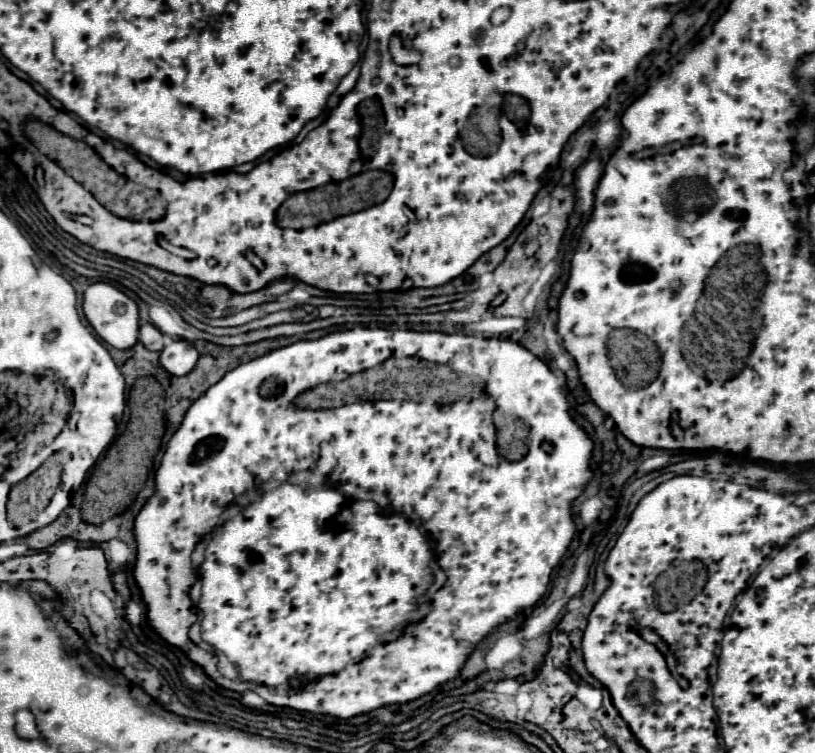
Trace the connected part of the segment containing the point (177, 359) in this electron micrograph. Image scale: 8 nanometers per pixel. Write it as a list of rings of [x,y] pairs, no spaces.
[[[169,340],[167,346],[161,350],[159,364],[173,376],[185,376],[193,370],[193,366],[197,364],[197,358],[199,354],[193,348],[193,344],[185,340]]]

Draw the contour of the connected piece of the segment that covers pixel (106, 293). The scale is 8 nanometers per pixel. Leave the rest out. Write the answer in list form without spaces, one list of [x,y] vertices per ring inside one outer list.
[[[95,282],[95,284],[87,286],[87,290],[83,294],[83,312],[85,312],[85,318],[89,320],[89,324],[93,326],[93,330],[113,348],[127,350],[137,342],[137,332],[139,332],[137,304],[129,296],[125,296],[123,292],[113,288],[111,284]]]

